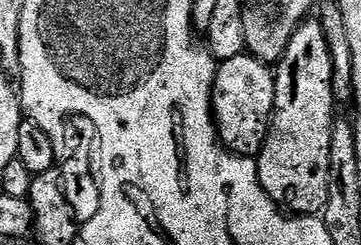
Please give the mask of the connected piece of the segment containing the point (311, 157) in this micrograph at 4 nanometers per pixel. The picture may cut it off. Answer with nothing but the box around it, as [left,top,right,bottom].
[255,19,335,214]

